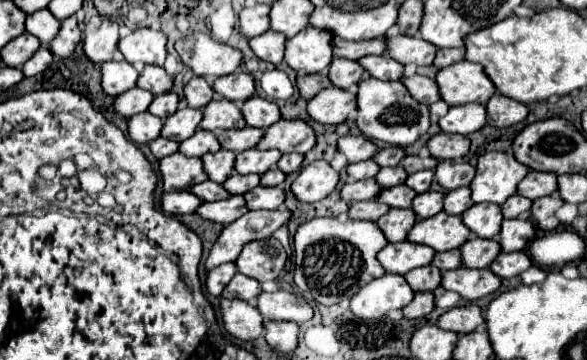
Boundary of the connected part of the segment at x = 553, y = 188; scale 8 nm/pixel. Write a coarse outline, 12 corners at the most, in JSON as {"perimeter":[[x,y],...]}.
{"perimeter":[[531,170],[517,194],[537,200],[559,188],[555,172]]}

